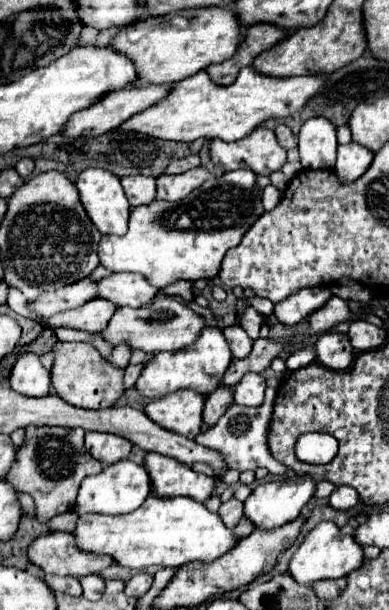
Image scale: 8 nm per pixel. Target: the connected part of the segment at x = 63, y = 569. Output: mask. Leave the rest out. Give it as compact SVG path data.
M47 533L37 537L29 545L27 557L33 565L41 567L45 573L73 577L99 573L101 569L115 563L109 555L85 553L75 549L71 533Z

